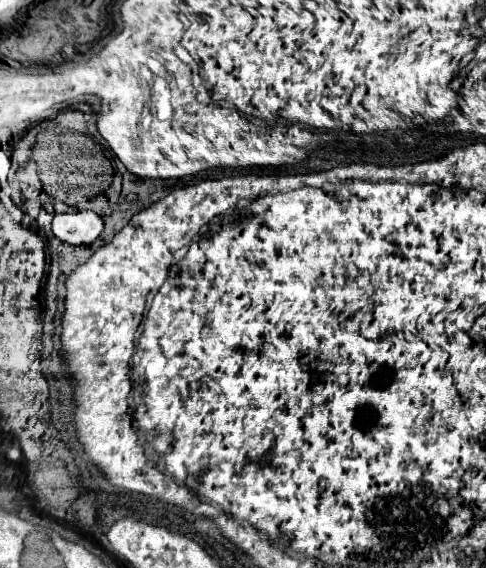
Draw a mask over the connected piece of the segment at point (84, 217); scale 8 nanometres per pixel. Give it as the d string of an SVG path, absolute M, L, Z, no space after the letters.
M68 212L68 214L56 214L52 222L54 236L66 244L92 244L100 232L104 230L102 218L92 212Z

